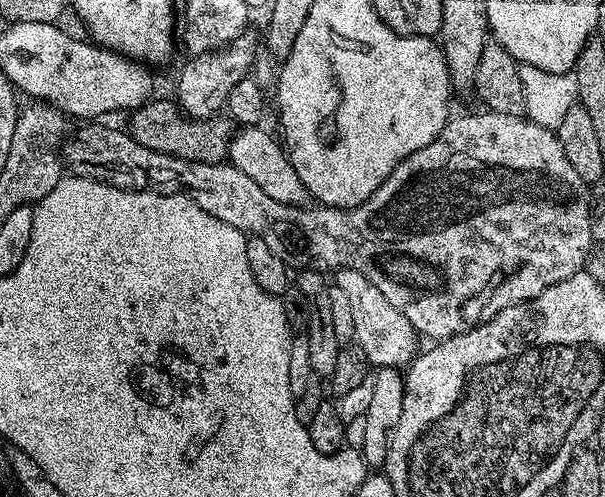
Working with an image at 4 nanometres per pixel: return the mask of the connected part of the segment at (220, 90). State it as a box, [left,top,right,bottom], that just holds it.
[177,32,256,120]

